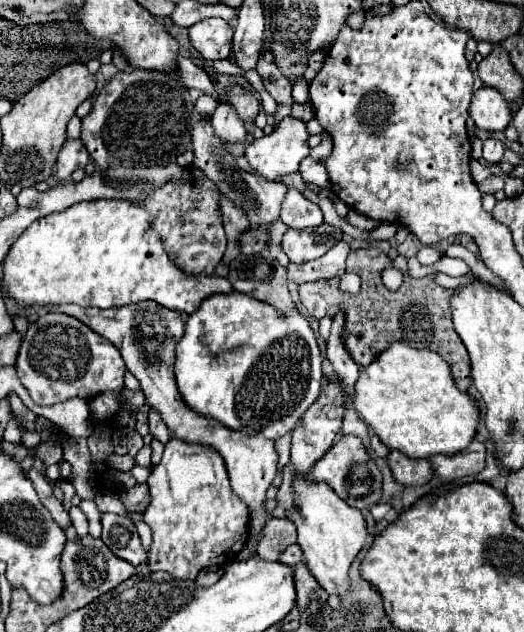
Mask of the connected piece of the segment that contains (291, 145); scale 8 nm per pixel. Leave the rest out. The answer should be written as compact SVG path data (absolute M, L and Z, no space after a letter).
M285 117L277 129L261 139L255 139L253 143L247 145L245 149L245 159L247 163L253 167L255 175L267 179L267 181L277 181L283 179L295 171L299 171L301 161L309 155L309 145L307 145L307 127L301 119L293 119L293 117Z

